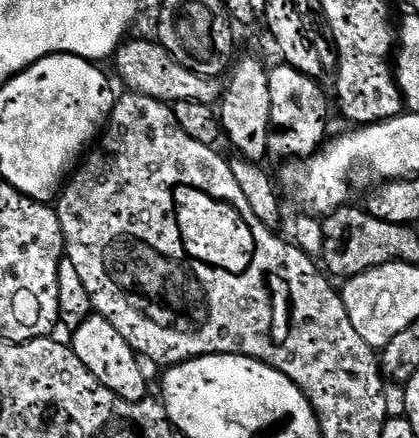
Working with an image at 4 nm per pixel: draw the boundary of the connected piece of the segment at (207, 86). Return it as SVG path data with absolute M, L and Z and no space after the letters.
M133 39L122 42L117 48L115 62L117 75L126 83L130 92L157 99L160 103L174 104L179 101L199 101L210 105L220 104L223 83L220 78L200 75L183 65L160 42L149 39Z

